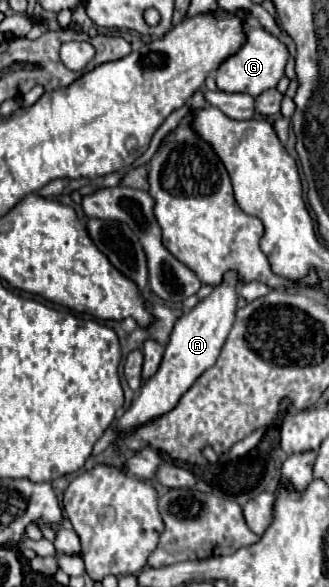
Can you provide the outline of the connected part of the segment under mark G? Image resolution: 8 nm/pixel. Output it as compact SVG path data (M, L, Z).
M245 24L245 34L247 34L247 42L237 54L229 56L217 68L215 82L217 82L217 88L223 92L247 92L251 96L259 96L261 92L277 86L277 82L285 74L285 64L289 54L287 54L287 46L281 40L261 30L257 24Z

